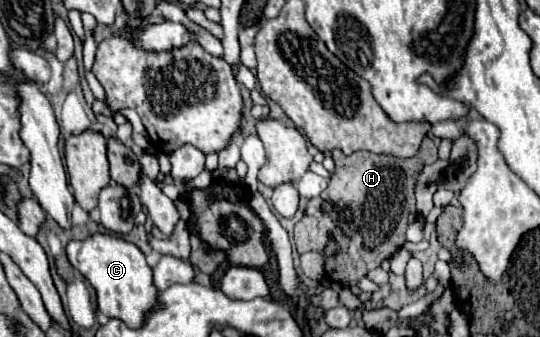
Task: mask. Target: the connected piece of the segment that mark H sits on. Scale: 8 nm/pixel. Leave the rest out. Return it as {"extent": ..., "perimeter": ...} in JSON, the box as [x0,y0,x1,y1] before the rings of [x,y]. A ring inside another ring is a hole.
{"extent":[295,137,437,293],"perimeter":[[[427,137],[419,149],[419,155],[411,159],[399,159],[393,155],[375,155],[369,151],[357,151],[353,155],[343,155],[343,151],[333,151],[335,171],[331,175],[329,187],[315,199],[309,199],[305,215],[299,223],[295,223],[295,245],[299,253],[307,253],[313,249],[323,249],[327,243],[327,233],[331,231],[333,237],[341,243],[341,253],[331,257],[327,263],[327,277],[331,281],[347,281],[349,289],[357,293],[355,281],[365,277],[367,271],[379,267],[383,259],[389,259],[405,241],[405,229],[411,221],[417,219],[415,211],[415,181],[423,165],[437,161],[437,145]]]}

